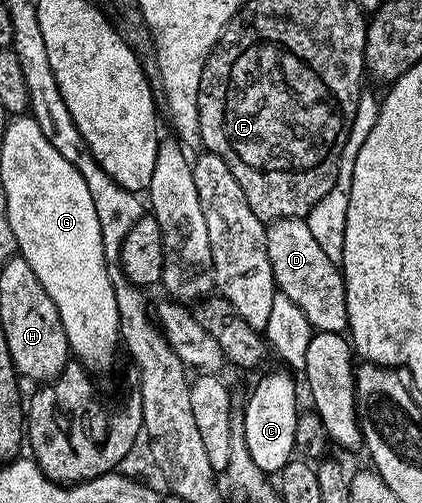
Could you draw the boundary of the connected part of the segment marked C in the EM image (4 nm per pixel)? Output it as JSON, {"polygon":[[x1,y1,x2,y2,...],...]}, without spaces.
{"polygon":[[287,370,272,371,264,375,256,383,256,388,248,395,248,404,242,408,244,417,244,440,246,449,250,449,250,457,258,469,266,473,279,473,284,466,294,457,296,446,294,445,294,425,298,425,298,417,301,408,296,407,296,383,291,379]]}

